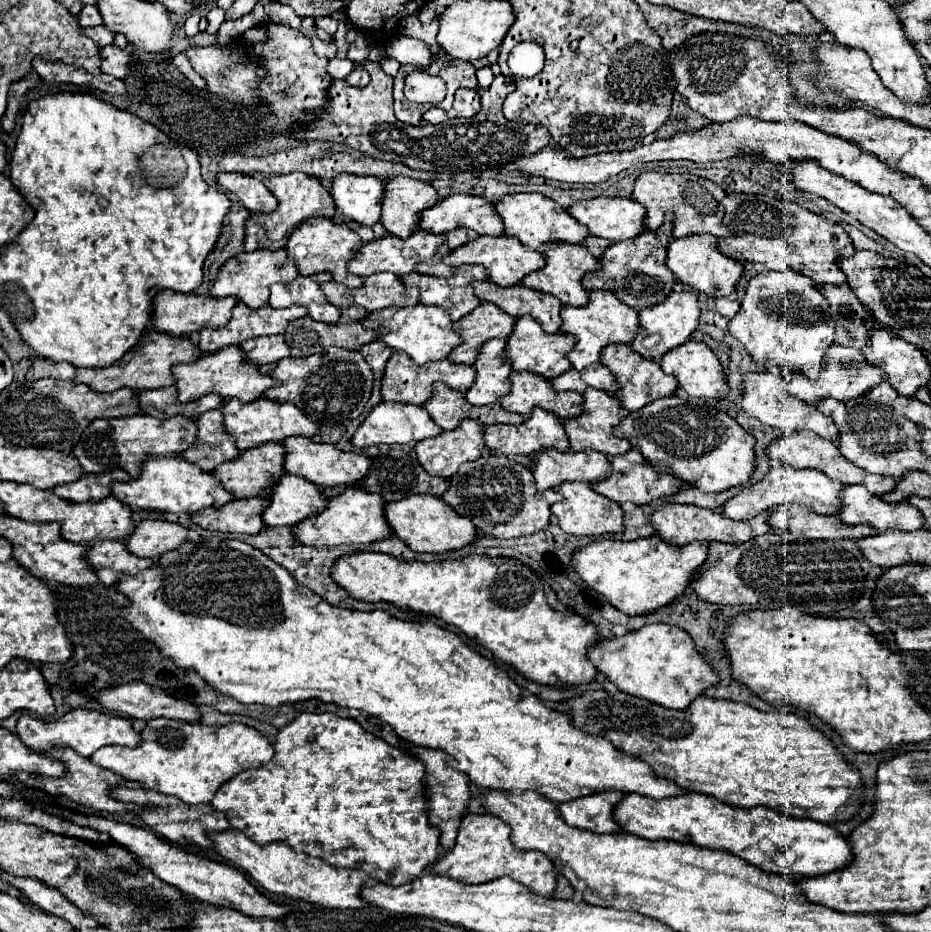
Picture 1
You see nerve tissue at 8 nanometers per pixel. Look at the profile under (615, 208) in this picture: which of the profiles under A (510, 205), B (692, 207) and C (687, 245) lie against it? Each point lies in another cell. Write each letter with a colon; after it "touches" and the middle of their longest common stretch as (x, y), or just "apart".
A: touches (578, 221)
B: touches (643, 206)
C: apart

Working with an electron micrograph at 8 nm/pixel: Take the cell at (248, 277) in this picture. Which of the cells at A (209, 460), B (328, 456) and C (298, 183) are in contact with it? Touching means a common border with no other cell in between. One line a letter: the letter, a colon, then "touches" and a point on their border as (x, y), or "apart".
A: apart
B: apart
C: touches (264, 249)

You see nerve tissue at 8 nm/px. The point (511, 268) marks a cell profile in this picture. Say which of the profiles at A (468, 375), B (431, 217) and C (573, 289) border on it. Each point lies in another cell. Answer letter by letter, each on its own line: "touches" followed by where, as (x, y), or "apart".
A: apart
B: touches (491, 235)
C: touches (537, 269)

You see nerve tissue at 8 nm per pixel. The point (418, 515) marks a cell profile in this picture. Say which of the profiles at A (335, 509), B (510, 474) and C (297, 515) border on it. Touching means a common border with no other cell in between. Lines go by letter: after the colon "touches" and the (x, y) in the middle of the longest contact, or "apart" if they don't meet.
A: touches (386, 519)
B: touches (460, 514)
C: apart

